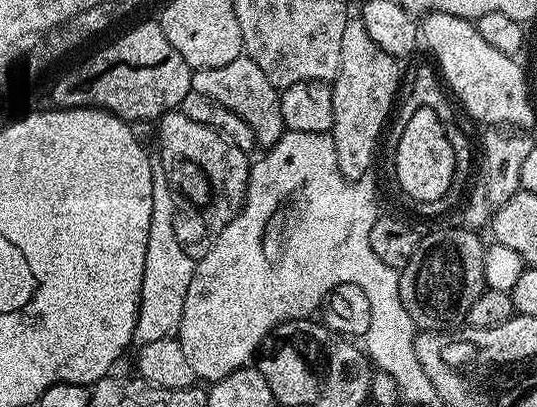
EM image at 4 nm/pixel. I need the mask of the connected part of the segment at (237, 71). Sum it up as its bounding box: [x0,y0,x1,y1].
[191,55,287,146]

